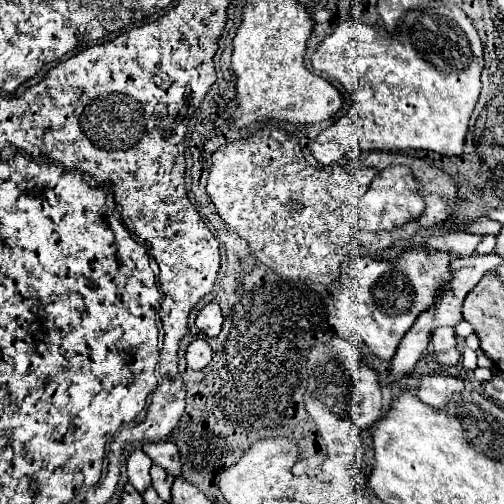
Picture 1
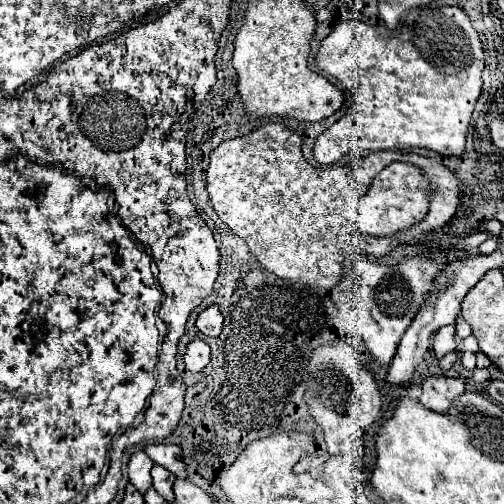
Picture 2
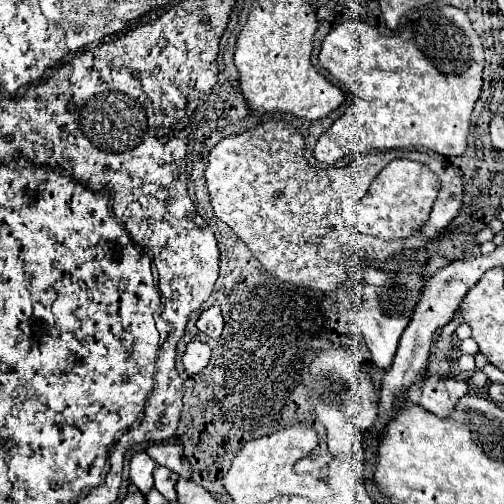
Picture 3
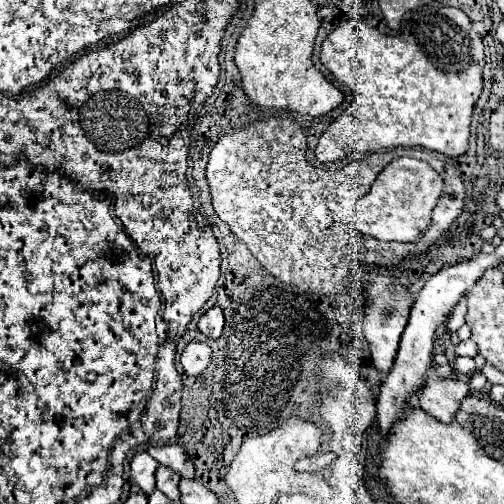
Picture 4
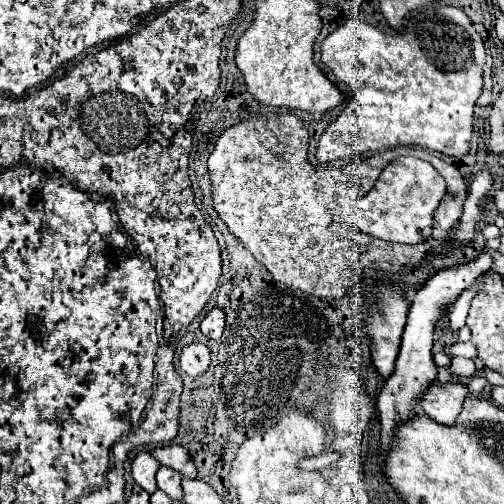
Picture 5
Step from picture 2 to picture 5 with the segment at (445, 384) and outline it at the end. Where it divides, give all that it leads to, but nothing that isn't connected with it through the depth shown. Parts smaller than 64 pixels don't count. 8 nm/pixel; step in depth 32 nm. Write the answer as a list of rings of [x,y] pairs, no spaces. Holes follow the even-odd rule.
[[[434,380],[432,388],[424,394],[420,406],[432,420],[446,426],[454,426],[462,412],[462,404],[466,396],[468,396],[468,388],[464,384],[450,382],[448,386],[438,386],[438,382]]]

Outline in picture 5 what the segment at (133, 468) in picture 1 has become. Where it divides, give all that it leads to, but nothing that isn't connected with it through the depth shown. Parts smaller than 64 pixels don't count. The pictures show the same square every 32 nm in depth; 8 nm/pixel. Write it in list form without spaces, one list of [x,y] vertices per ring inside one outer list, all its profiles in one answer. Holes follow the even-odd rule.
[[[140,452],[132,462],[132,478],[138,486],[142,486],[146,492],[156,492],[156,472],[160,464],[156,458],[152,458],[148,452]]]

